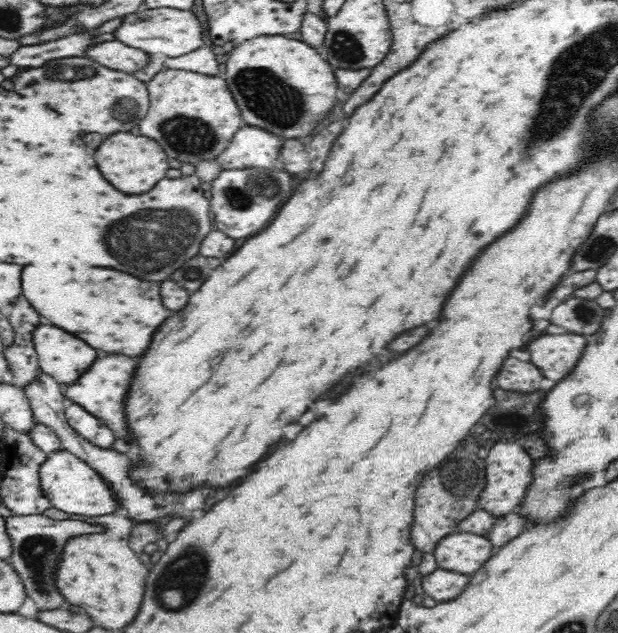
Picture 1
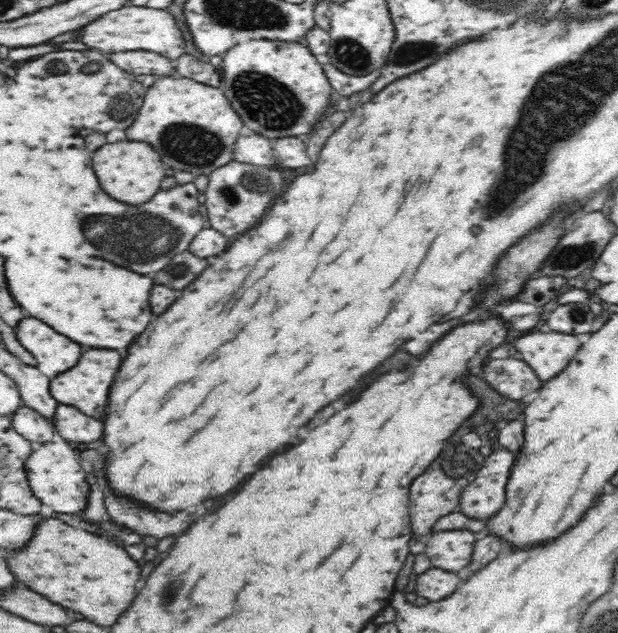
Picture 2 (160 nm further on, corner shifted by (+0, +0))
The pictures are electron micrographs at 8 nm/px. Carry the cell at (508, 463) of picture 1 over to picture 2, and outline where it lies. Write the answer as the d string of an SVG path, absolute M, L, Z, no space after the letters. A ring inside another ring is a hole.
M502 448L486 458L478 478L464 488L460 496L460 512L472 518L490 518L506 504L508 480L516 464L516 456Z

